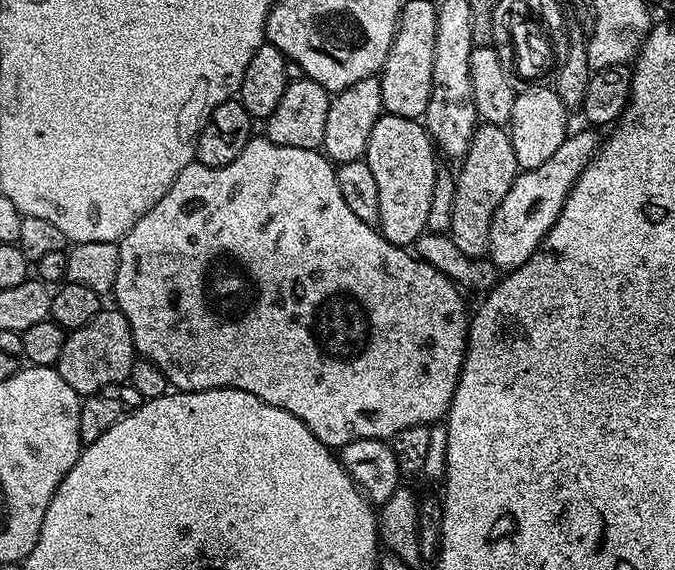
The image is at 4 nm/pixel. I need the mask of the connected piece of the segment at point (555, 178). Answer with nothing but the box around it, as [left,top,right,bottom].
[488,132,598,270]

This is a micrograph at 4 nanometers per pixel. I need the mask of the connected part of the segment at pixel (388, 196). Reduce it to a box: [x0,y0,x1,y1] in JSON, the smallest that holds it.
[362,114,438,246]

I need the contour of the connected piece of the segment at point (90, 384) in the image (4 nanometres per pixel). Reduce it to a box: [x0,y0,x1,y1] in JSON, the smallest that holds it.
[55,310,138,398]

